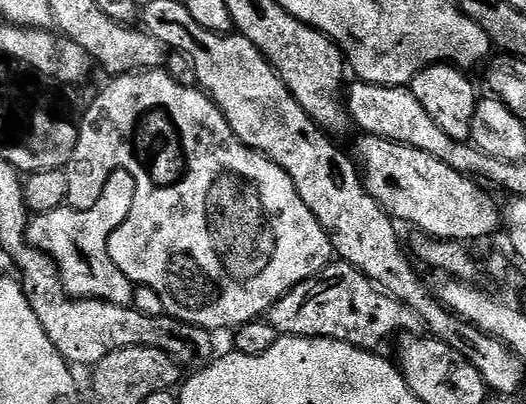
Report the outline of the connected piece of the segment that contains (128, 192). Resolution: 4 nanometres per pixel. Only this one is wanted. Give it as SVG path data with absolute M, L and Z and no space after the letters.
M114 170L88 210L72 210L65 204L53 212L36 214L28 221L28 242L52 258L59 270L59 281L72 298L96 298L118 306L134 303L136 285L113 264L107 243L113 231L129 216L134 191L133 176L124 170Z

